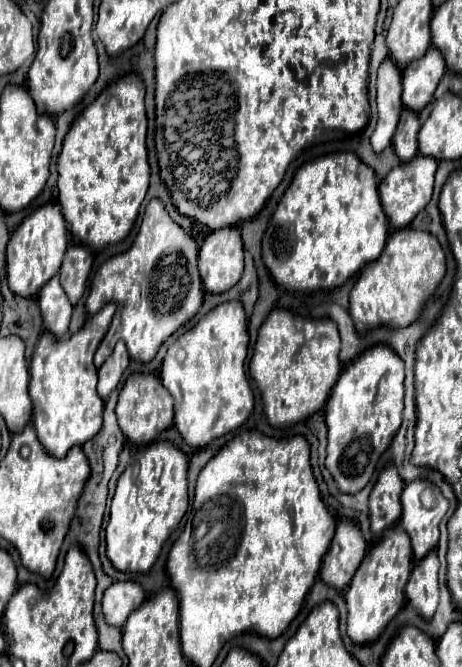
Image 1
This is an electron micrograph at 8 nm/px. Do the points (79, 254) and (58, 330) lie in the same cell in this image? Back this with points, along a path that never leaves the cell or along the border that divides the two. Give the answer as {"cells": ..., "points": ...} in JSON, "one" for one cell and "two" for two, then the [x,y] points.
{"cells":"two","points":[[59,274],[62,287],[64,288],[64,291],[66,292],[66,295],[68,296],[68,299],[70,300],[70,303],[73,306]]}

